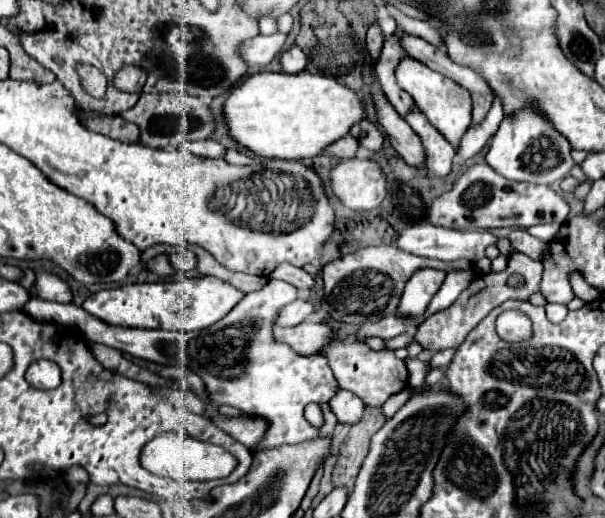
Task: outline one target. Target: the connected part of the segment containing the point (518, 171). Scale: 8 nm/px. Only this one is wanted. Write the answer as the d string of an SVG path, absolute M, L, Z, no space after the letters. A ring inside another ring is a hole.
M526 105L516 113L504 117L500 129L492 137L486 163L494 167L494 171L498 171L500 175L506 175L506 179L552 185L562 177L566 177L576 163L570 157L572 147L568 139L564 135L558 135L554 125L542 113L534 111L538 111L534 105Z

